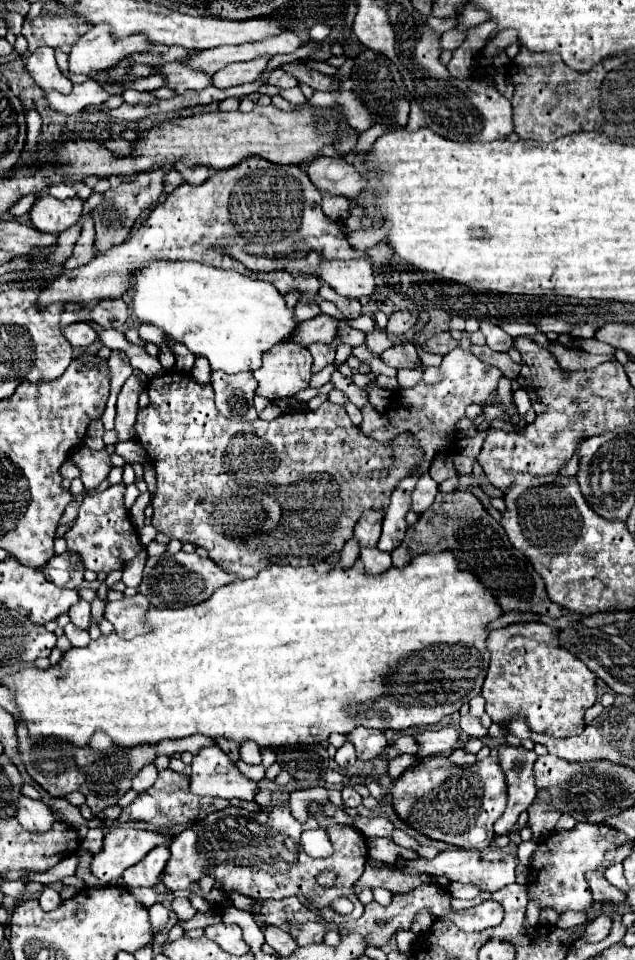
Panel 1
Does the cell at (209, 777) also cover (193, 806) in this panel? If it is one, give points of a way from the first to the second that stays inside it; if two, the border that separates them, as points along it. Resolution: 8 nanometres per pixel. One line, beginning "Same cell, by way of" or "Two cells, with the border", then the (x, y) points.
Two cells, with the border (189, 776), (191, 778), (190, 790), (194, 794), (197, 794), (199, 797), (218, 797), (221, 799), (228, 800), (240, 799), (245, 801), (254, 801)

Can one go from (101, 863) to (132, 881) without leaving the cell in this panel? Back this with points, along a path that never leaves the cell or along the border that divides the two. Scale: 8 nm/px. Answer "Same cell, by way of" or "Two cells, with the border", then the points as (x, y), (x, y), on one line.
Two cells, with the border (122, 877), (126, 868), (135, 866), (152, 848), (169, 845)

